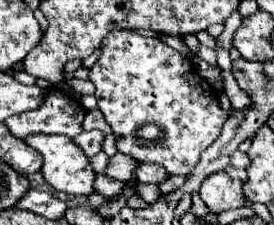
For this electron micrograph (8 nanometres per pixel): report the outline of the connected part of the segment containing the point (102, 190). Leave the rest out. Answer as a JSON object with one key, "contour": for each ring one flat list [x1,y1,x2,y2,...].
{"contour":[[102,174,96,176,96,192,106,198,118,196,122,188,124,188,124,182,120,180,112,180,110,176,102,176]]}

